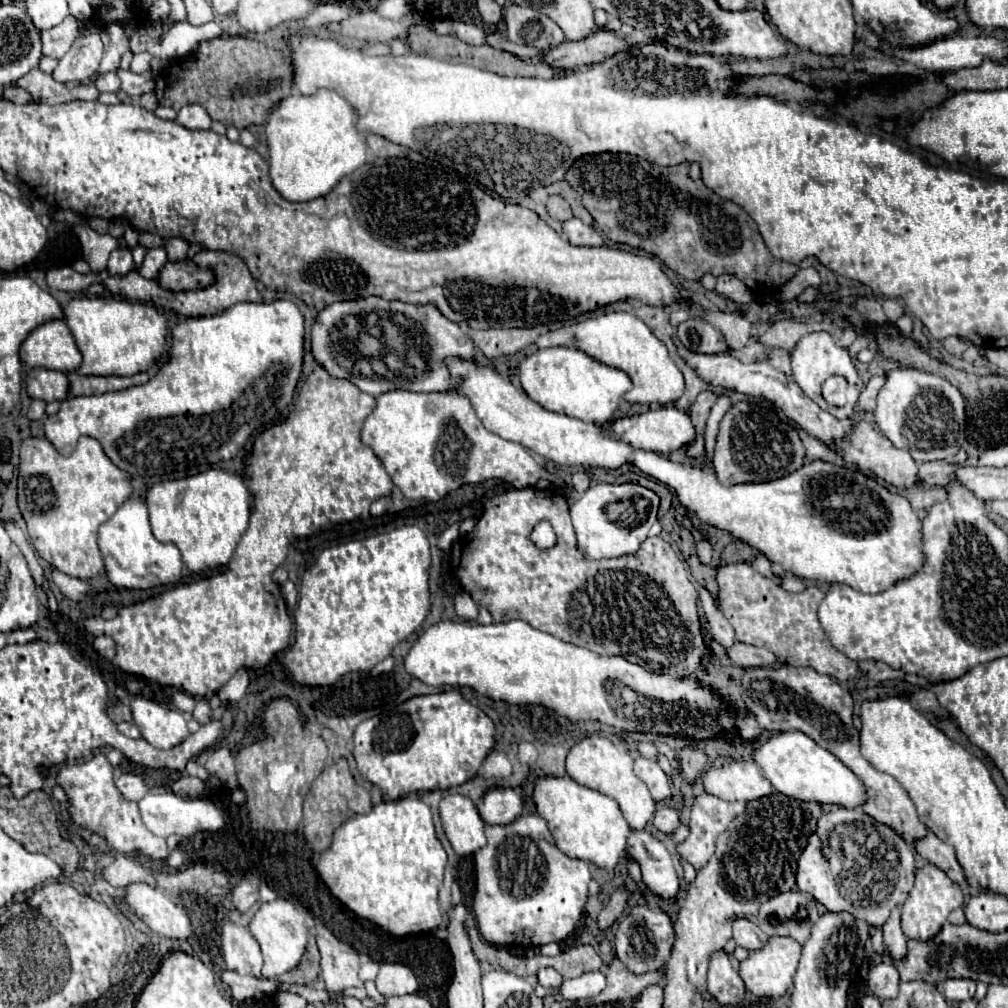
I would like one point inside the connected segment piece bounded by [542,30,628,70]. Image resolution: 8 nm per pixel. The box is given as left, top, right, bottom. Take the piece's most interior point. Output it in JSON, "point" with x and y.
{"point":[569,55]}

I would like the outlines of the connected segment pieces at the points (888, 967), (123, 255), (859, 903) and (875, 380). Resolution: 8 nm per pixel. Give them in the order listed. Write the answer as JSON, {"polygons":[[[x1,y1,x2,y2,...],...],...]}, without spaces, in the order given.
{"polygons":[[[890,960,882,962,882,964,876,964,870,974,868,974,868,990,880,998,880,1000,886,1000,886,998,896,998,898,994,898,970,894,968,894,964]],[[116,248,112,254,110,254,110,260,108,260,108,274,128,274,130,270,134,268,134,262,132,262,132,254,130,254,130,248]],[[838,808,826,812,818,820,818,830,810,836,806,850,798,860,796,884,802,892,812,894,830,912,852,912,854,918,866,920,872,926,882,926,894,906,904,904,914,886,914,846,906,842,896,830,872,820,860,808]],[[880,374,880,376,872,376,872,378,868,380,868,384,866,384,866,388,864,388,862,394,860,394,858,406,860,406,862,410,866,410,866,412,872,412,872,410,876,408,876,396,878,396,878,392,880,392,882,386,884,386,884,376,882,376,882,374]]]}

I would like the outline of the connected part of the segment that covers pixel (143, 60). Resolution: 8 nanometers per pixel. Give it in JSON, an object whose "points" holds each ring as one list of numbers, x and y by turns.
{"points":[[134,54,132,58,132,64,130,64,130,72,136,72,136,74,142,74,142,72,148,72,150,70,150,62,152,62,152,56,150,54]]}

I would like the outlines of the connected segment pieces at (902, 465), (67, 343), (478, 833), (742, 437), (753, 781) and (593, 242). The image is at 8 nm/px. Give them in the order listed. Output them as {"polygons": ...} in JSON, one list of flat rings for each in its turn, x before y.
{"polygons":[[[856,422,856,426,852,426,852,434,848,434,848,438,844,438,844,442,840,442,840,446,834,446,834,448,836,448,836,454,846,462,858,466,860,470,872,472,874,476,882,478,888,484,894,484,896,488,910,488,916,484,918,464,912,460,908,450,894,448,892,442,884,434,874,430,868,422]],[[64,318,48,320,34,328,20,346,20,360,26,366,74,372,80,366,80,352]],[[448,794,440,800,440,822,446,838,460,856,474,854,478,848,486,846,484,822,474,806,474,802,460,794]],[[740,402,728,410,720,422,720,432,714,448,714,470,724,486,770,482,796,472,804,464,804,446,794,428,784,424,776,410]],[[718,756,700,776,704,790,720,800,756,800,772,792,770,782,760,774,754,762]],[[570,218,562,226,564,226,566,238,570,238,570,244,574,246,604,246,604,240,596,232,596,228,584,224,578,218]]]}

